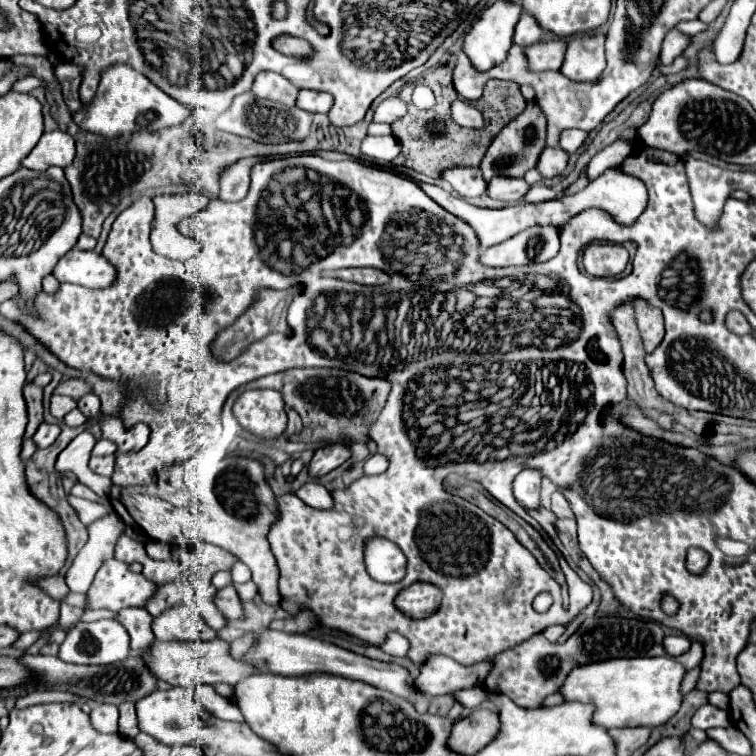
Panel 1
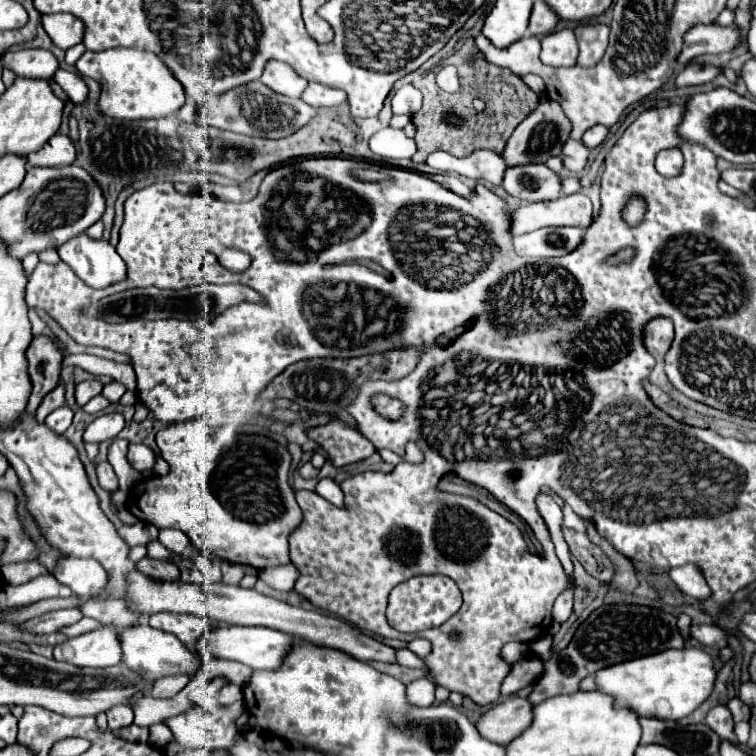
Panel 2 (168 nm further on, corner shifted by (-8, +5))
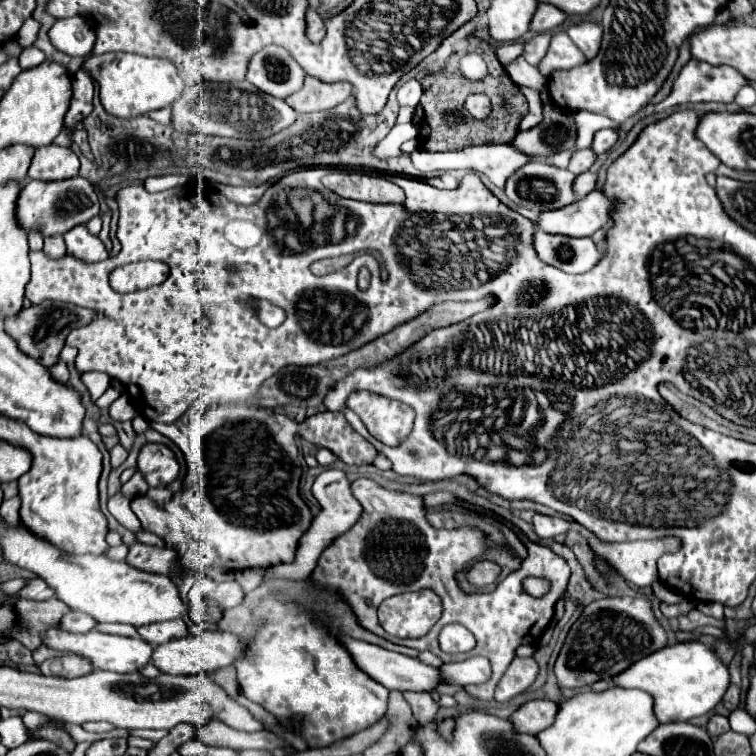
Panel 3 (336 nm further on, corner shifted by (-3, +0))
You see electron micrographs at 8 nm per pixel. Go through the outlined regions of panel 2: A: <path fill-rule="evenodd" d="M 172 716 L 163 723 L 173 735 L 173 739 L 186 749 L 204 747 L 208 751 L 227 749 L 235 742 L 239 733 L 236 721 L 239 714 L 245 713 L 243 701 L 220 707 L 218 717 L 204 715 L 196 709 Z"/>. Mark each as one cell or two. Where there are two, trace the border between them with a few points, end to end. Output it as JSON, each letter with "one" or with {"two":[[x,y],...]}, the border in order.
{"A":"one"}

